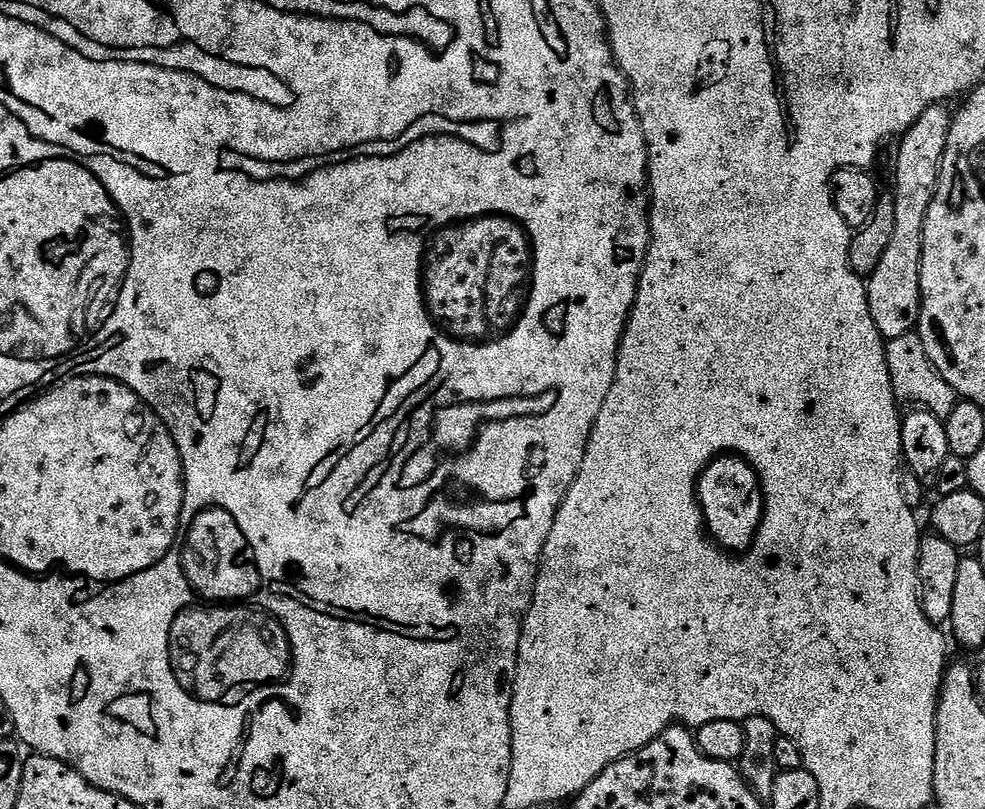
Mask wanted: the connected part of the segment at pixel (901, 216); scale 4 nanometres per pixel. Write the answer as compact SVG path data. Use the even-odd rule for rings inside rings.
M944 104L930 106L898 140L896 193L890 196L894 202L894 235L890 237L890 246L886 246L886 254L882 254L882 262L878 262L866 280L870 318L874 318L874 326L878 326L878 334L882 334L885 341L916 332L920 323L924 223L938 186L940 163L946 150L946 138L950 138L953 115L953 109Z

